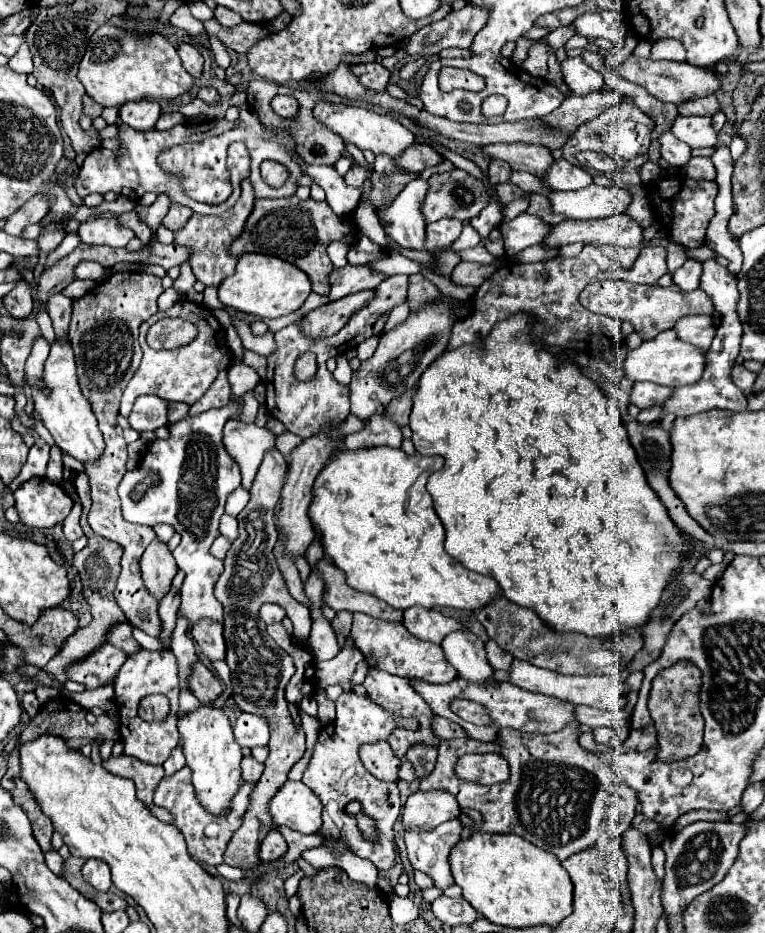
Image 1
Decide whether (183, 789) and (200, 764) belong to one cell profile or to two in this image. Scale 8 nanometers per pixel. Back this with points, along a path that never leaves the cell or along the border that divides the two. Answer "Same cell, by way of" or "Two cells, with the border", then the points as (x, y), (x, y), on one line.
Two cells, with the border (186, 766), (191, 769), (192, 783), (200, 803), (213, 814), (222, 814), (230, 808), (231, 800), (238, 792), (241, 778)

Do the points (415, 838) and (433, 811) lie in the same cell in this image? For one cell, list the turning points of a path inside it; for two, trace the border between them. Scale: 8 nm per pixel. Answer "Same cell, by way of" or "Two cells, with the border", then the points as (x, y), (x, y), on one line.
Two cells, with the border (405, 829), (419, 827), (425, 830), (430, 830), (434, 829), (434, 827), (439, 827), (442, 823), (445, 823), (447, 820), (458, 818)

